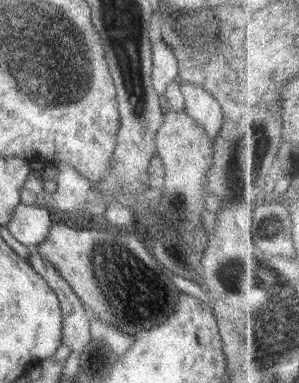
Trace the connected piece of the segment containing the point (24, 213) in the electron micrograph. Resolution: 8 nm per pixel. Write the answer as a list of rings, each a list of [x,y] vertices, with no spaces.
[[[20,204],[14,208],[7,229],[20,244],[26,247],[36,246],[48,238],[48,230],[52,224],[49,212],[47,208],[36,204]]]

